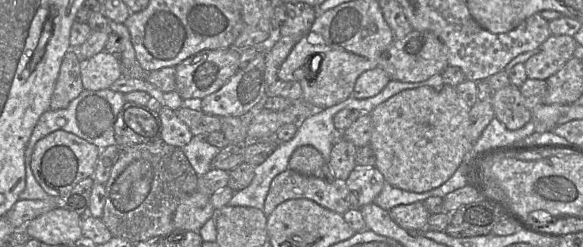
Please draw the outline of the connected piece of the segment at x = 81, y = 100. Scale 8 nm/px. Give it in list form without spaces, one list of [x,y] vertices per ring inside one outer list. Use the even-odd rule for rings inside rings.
[[[84,89],[66,108],[44,112],[33,129],[25,150],[26,183],[24,190],[20,193],[20,199],[53,201],[57,207],[58,198],[49,196],[42,189],[31,169],[31,158],[36,143],[54,131],[64,130],[97,146],[100,150],[116,145],[115,122],[126,102],[125,94],[111,89],[98,91]]]

